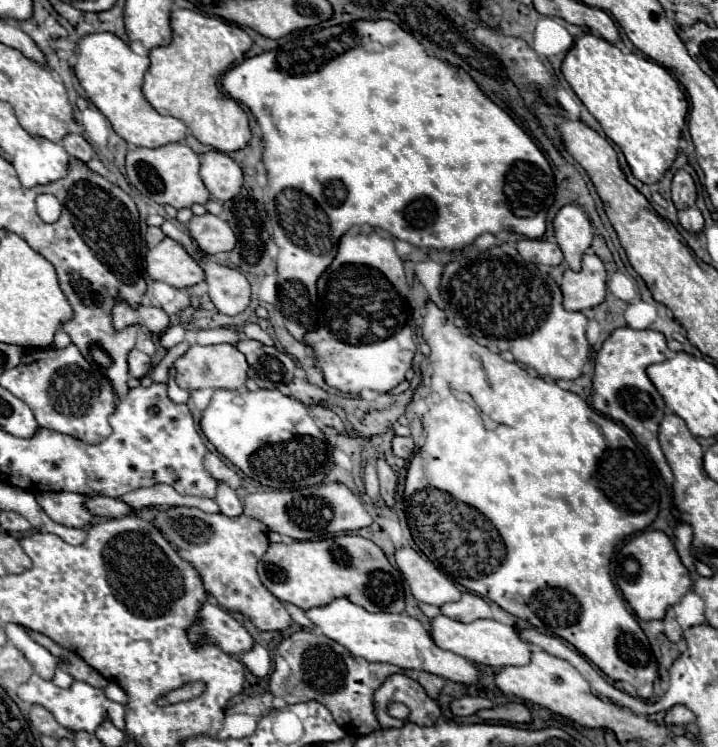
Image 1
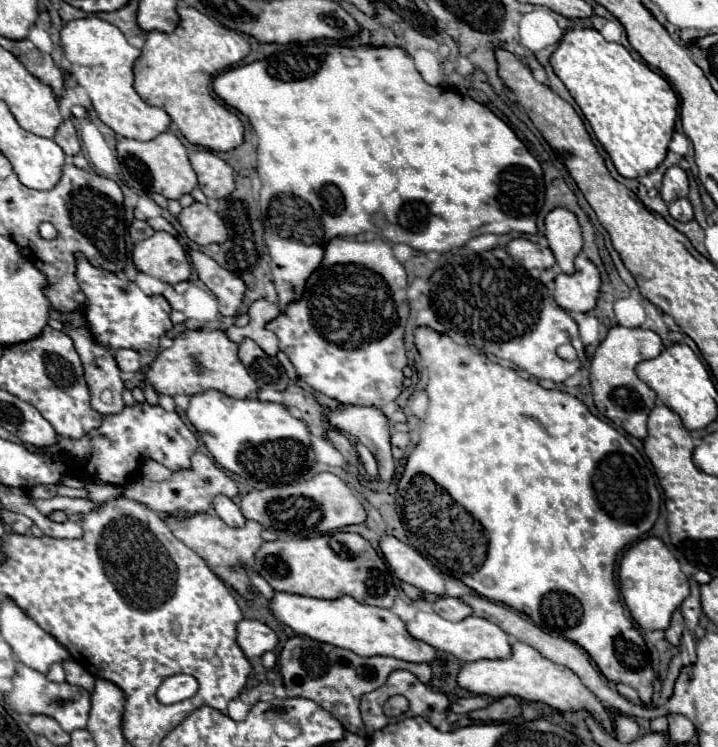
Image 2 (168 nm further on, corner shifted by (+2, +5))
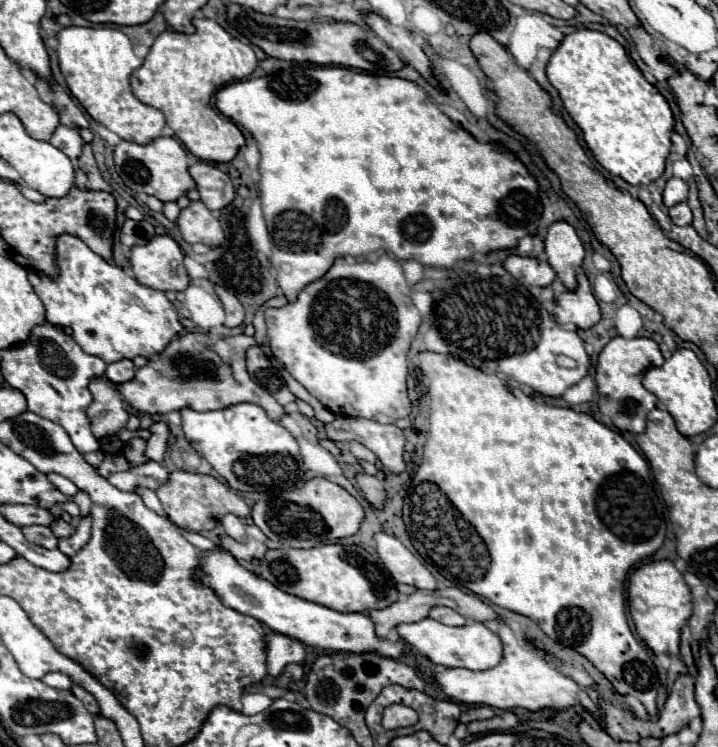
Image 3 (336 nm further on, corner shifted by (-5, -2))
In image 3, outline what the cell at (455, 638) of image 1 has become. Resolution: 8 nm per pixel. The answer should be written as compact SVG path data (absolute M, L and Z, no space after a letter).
M426 617L416 623L402 623L396 627L396 631L414 649L418 649L432 663L442 665L442 667L466 667L466 669L482 671L482 669L490 669L490 667L498 665L502 659L502 641L484 623L468 623L464 627L448 627L444 623L438 623L430 617Z

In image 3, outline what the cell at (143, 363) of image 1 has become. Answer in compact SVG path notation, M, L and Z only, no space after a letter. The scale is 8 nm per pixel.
M122 359L122 361L116 361L116 363L108 365L106 377L110 381L114 381L116 385L120 385L120 383L126 383L126 381L134 379L134 371L136 371L134 363L130 359Z

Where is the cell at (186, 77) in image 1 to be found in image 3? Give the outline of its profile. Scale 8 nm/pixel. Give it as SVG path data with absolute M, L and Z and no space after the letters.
M194 17L196 33L184 35L166 29L160 33L144 63L132 73L132 91L138 101L160 109L184 147L202 161L228 163L244 145L242 131L212 107L212 95L230 79L246 79L258 65L252 47L226 33L216 21Z

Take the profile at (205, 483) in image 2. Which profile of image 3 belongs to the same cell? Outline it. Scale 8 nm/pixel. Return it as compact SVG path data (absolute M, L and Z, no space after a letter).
M172 471L170 479L158 487L158 499L162 501L162 507L168 515L168 519L182 527L182 529L190 529L190 531L208 531L214 529L214 525L226 515L226 513L234 513L238 517L248 517L250 515L250 507L244 503L244 499L230 489L226 483L218 481L212 475L204 475L204 473L190 473L190 471Z

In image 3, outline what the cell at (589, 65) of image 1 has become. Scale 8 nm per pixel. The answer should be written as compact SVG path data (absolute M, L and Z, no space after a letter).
M578 29L564 37L546 67L550 83L558 89L566 111L584 131L584 139L598 163L630 185L656 181L670 155L674 115L666 97L646 81L628 51L612 37Z

